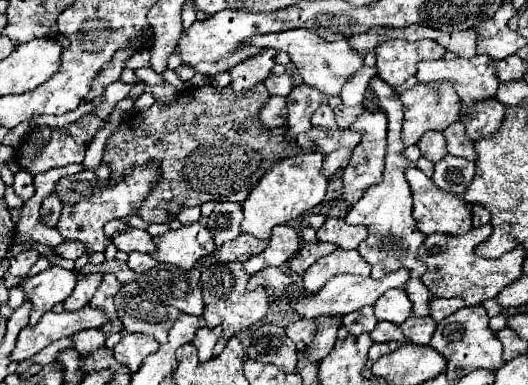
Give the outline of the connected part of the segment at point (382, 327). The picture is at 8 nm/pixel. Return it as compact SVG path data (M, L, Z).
M377 322L375 330L371 330L369 336L371 336L371 340L377 342L377 344L379 344L379 342L391 342L391 340L395 340L395 342L399 342L399 344L407 344L407 342L409 342L409 340L401 334L399 326L395 326L395 324L391 324L391 322Z

